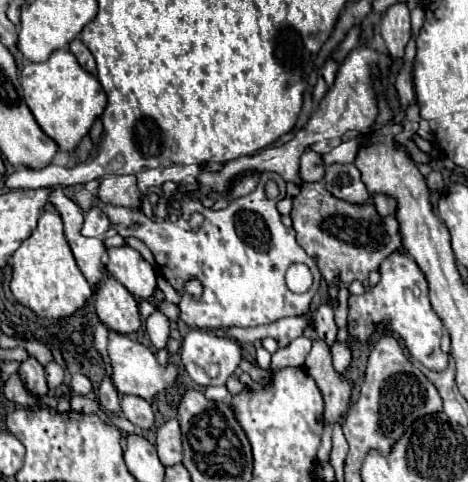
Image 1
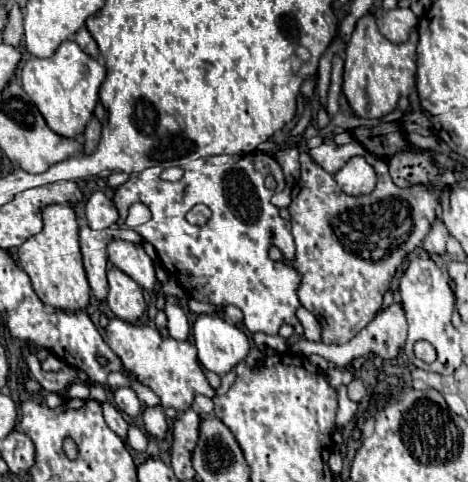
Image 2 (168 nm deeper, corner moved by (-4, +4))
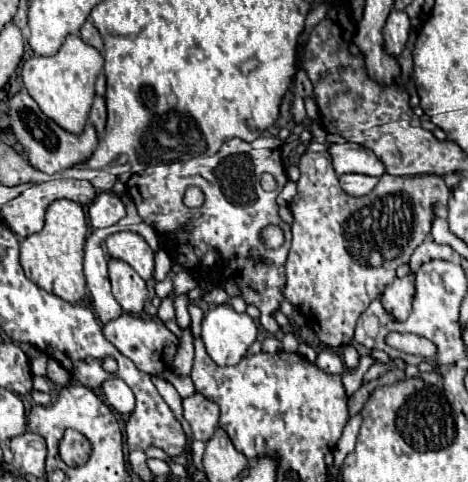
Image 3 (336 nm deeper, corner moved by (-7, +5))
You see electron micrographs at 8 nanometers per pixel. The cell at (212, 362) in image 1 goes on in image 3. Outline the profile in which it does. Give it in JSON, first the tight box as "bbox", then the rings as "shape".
{"bbox":[201,305,257,365],"shape":[[[217,305],[203,317],[201,339],[217,365],[237,365],[257,339],[257,325],[247,313],[237,313],[229,305]]]}

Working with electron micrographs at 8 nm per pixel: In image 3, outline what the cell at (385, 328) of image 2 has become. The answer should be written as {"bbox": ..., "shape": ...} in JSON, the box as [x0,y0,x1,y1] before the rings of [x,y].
{"bbox":[381,275,413,321],"shape":[[[405,275],[403,279],[395,279],[391,285],[387,285],[381,303],[383,309],[397,321],[405,321],[411,313],[411,301],[413,301],[413,275]]]}

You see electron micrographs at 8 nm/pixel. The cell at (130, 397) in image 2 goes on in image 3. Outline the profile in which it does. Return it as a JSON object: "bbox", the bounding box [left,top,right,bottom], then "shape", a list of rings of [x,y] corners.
{"bbox":[103,379,135,413],"shape":[[[107,379],[103,383],[103,393],[115,411],[131,413],[131,409],[135,409],[135,395],[121,379]]]}

